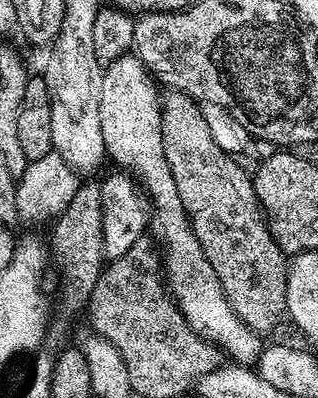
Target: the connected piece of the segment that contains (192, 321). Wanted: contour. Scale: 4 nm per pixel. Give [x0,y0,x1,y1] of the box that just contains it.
[99,55,262,366]

